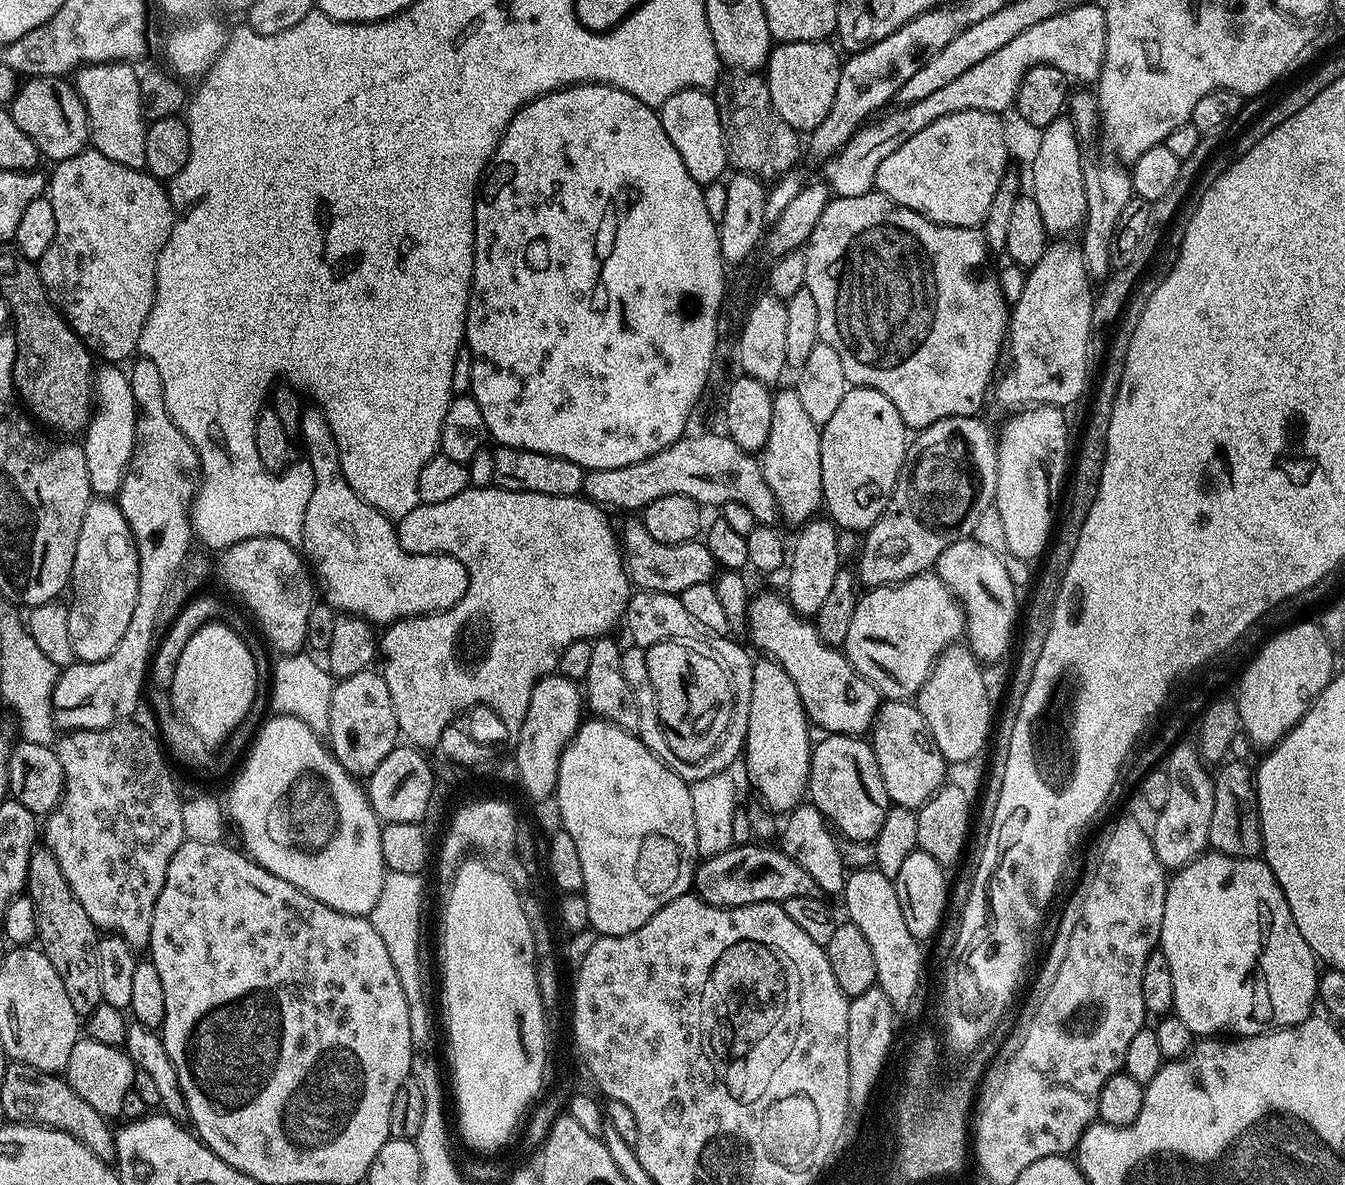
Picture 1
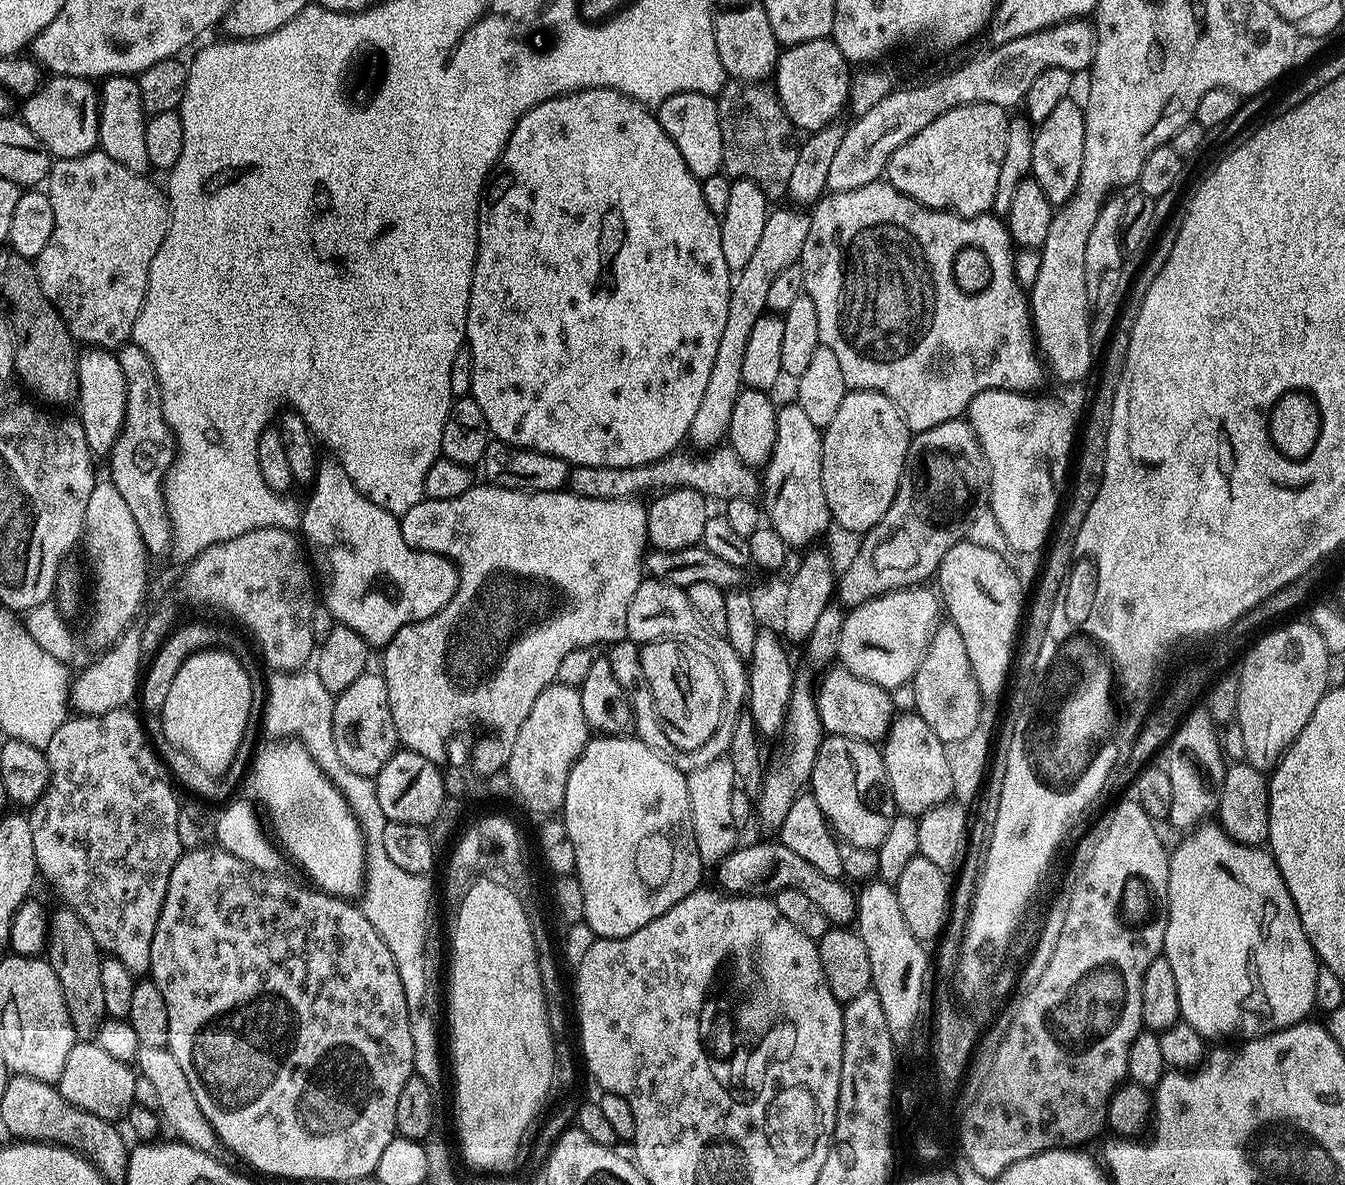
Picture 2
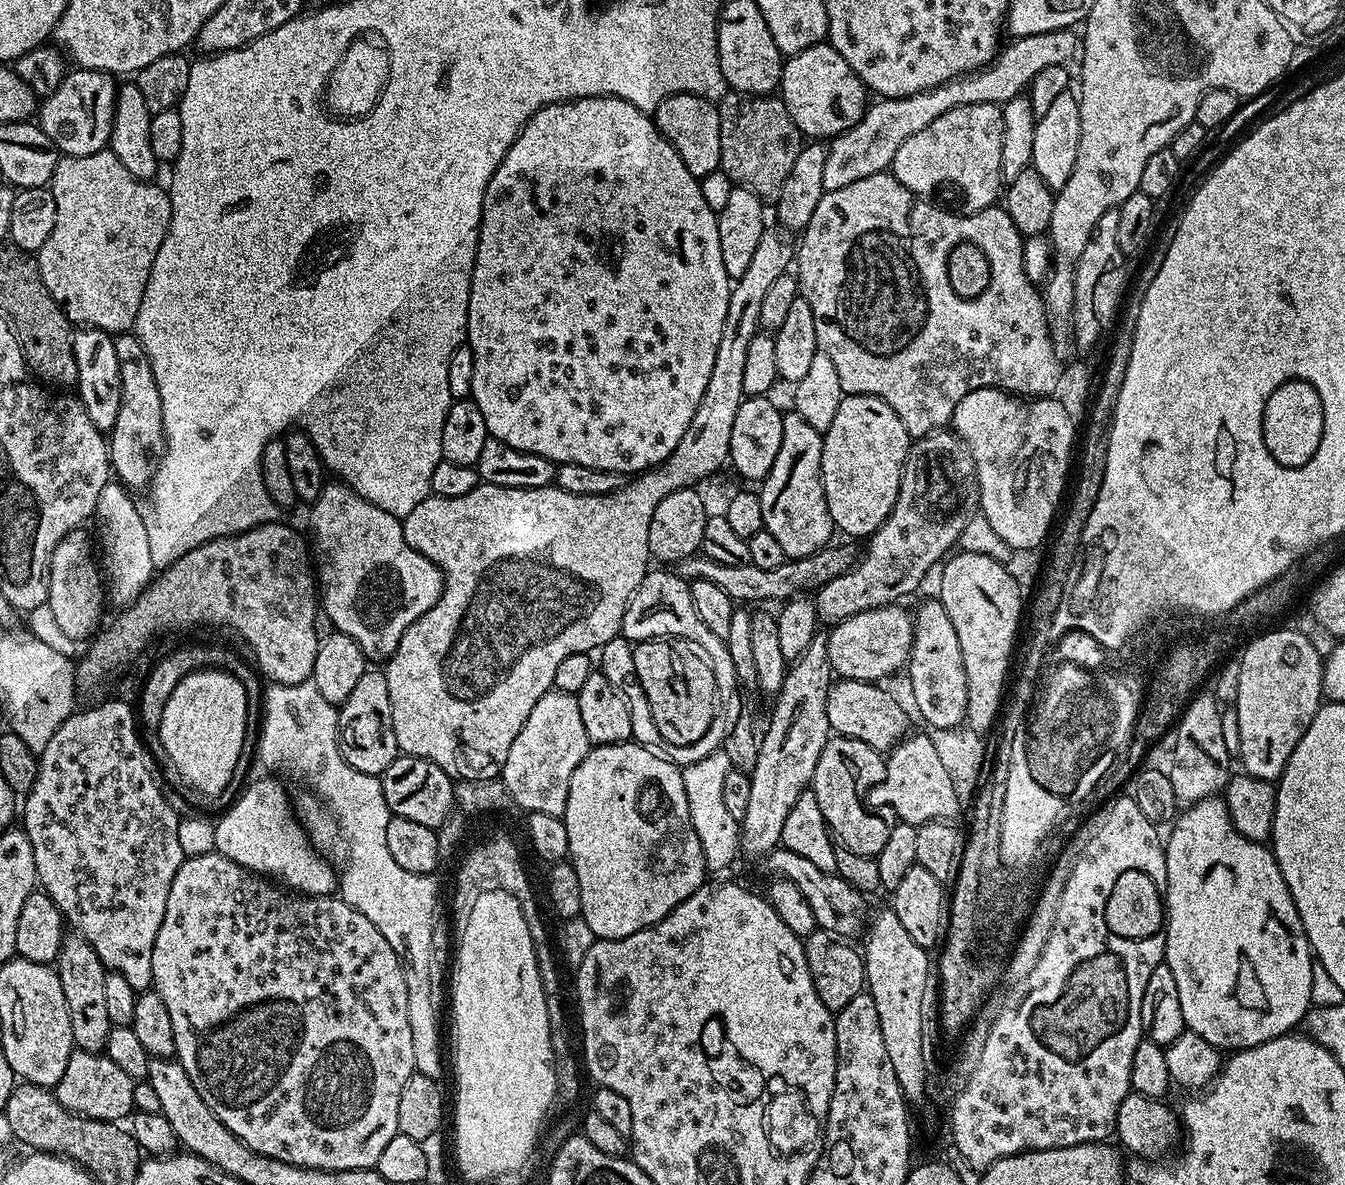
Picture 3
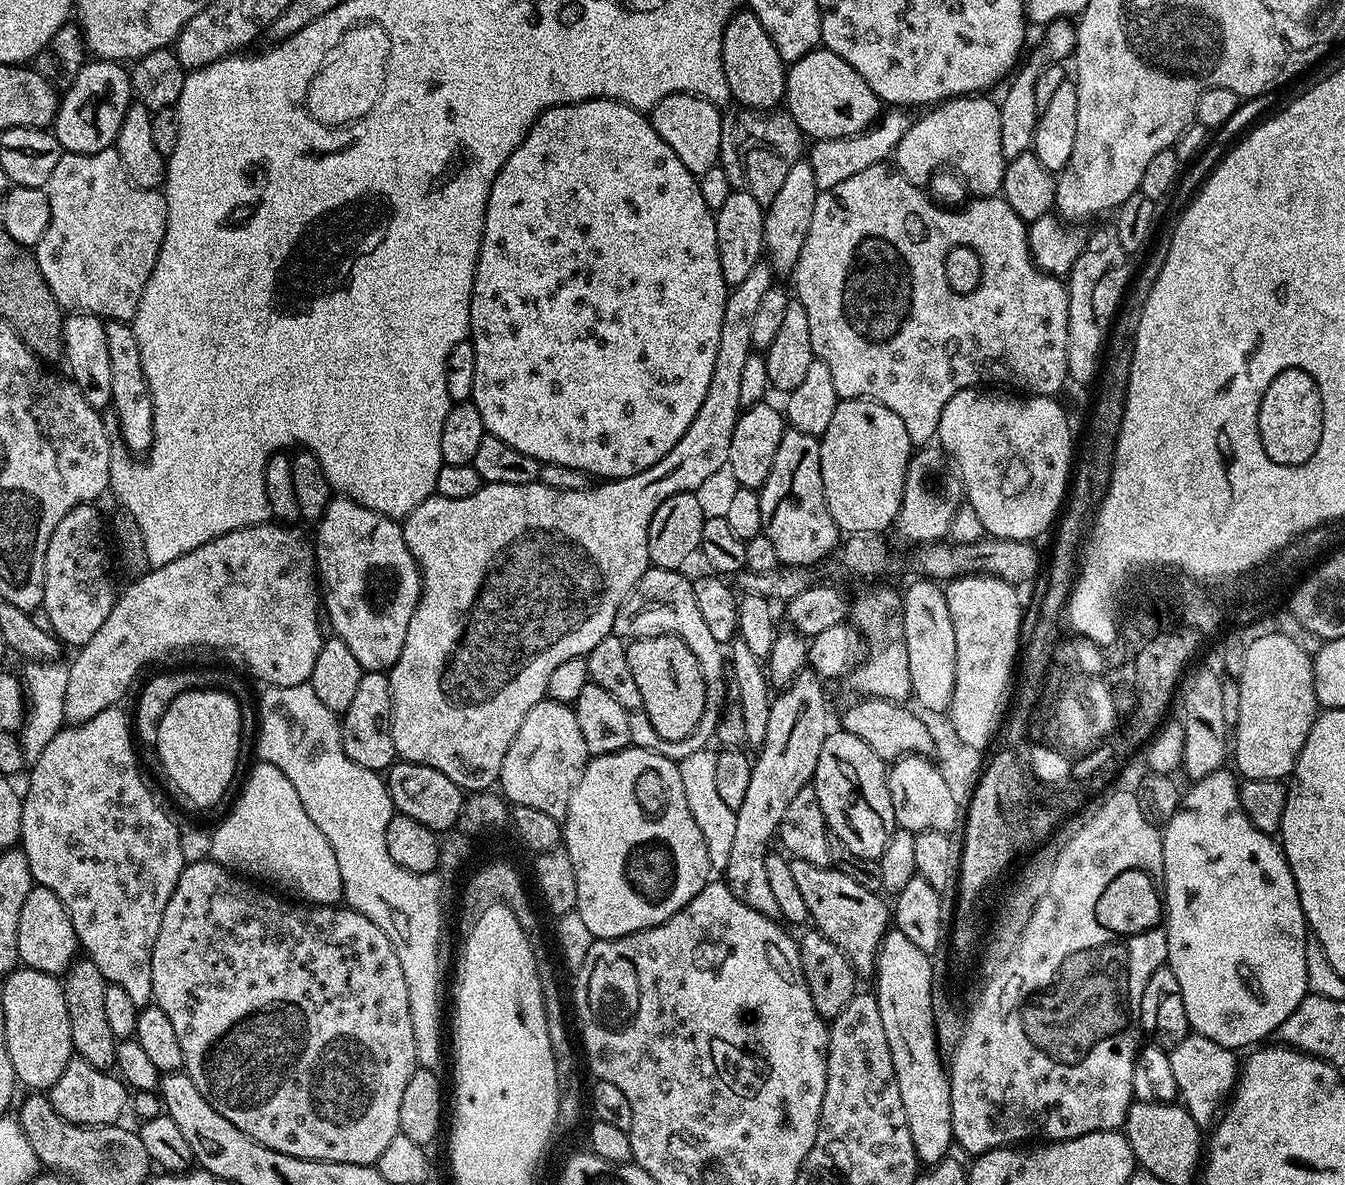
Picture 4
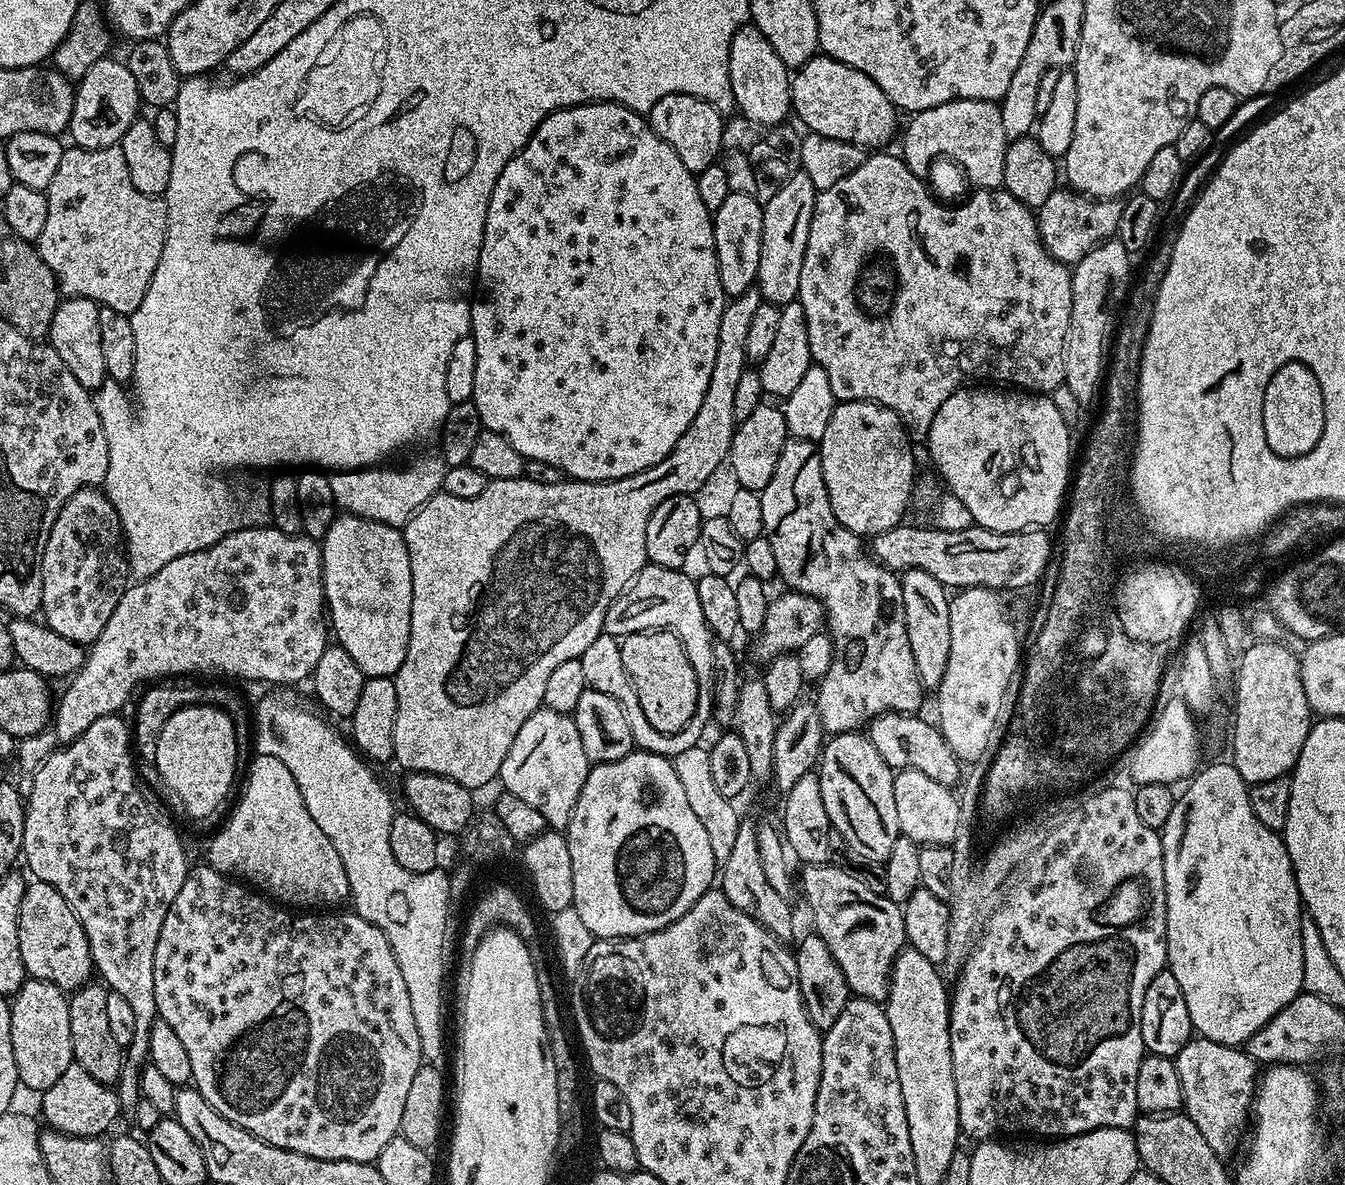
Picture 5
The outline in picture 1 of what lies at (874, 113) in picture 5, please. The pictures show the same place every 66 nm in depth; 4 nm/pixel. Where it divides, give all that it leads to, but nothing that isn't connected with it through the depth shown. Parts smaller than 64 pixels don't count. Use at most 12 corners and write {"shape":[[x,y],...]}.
{"shape":[[823,40],[777,43],[766,79],[801,134],[830,114],[842,60]]}

